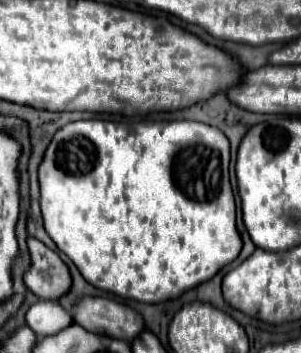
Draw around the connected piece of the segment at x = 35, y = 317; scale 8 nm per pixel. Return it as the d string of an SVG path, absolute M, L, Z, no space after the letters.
M37 300L25 314L27 326L39 336L51 336L71 324L71 314L55 300Z

